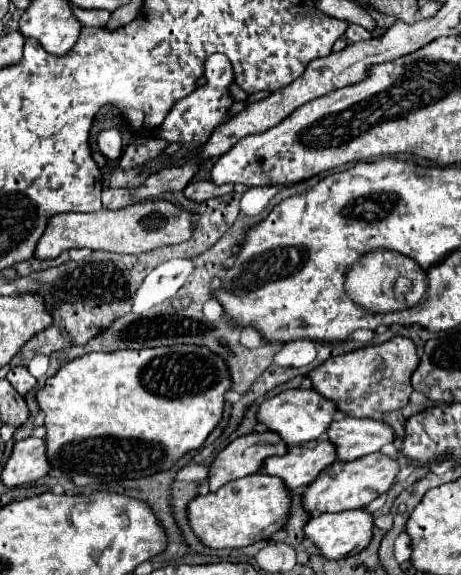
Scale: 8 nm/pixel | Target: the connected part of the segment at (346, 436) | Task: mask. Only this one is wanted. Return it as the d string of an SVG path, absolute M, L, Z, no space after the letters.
M340 416L330 424L326 436L336 446L338 460L346 462L380 452L384 444L394 442L394 428L376 418Z

